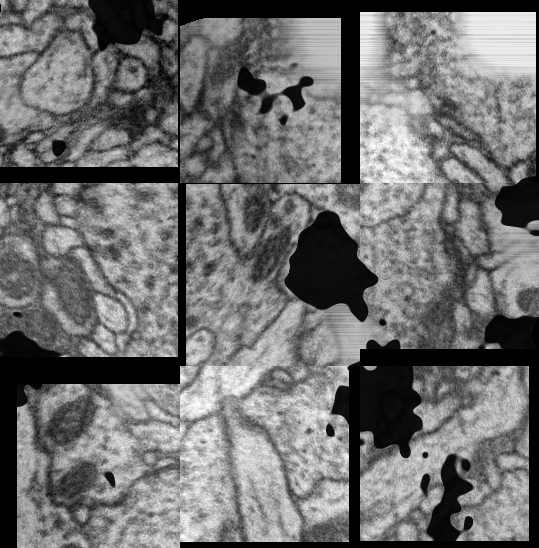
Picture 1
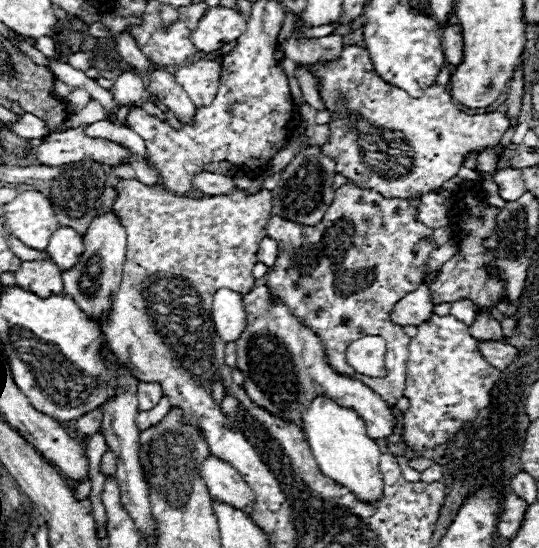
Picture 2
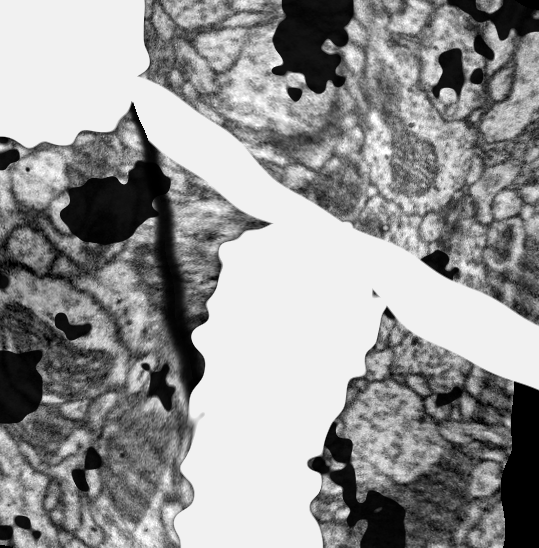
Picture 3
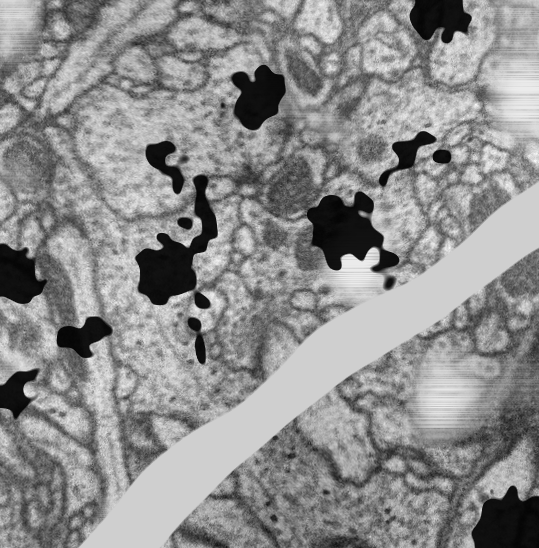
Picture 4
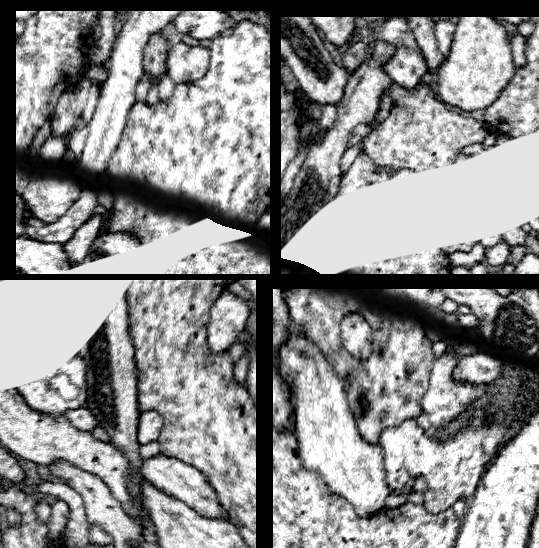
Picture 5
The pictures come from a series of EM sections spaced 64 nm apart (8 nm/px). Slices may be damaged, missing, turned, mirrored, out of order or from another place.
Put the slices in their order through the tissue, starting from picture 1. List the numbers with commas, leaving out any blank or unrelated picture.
1, 5, 4, 2, 3

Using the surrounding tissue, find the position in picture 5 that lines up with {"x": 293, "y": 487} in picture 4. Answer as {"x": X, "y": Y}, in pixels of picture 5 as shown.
{"x": 311, "y": 543}

